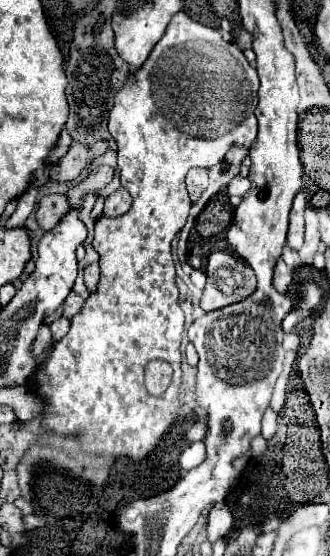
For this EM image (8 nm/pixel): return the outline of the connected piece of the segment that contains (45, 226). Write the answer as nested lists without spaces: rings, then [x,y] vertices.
[[[43,195],[37,209],[37,223],[43,231],[49,231],[55,227],[55,223],[61,219],[63,213],[67,213],[69,203],[65,195]]]

